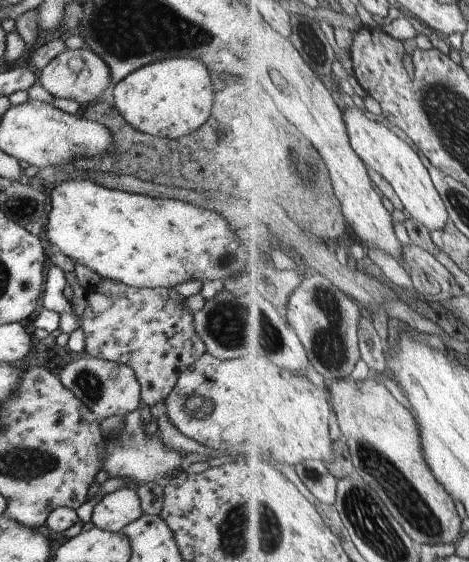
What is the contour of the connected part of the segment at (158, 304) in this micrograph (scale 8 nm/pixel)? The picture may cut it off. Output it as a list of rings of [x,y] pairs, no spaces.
[[[99,278],[99,282],[84,292],[83,355],[125,364],[140,385],[143,404],[151,407],[163,402],[178,375],[205,353],[204,344],[193,331],[192,313],[187,306],[182,309],[186,298],[172,289],[139,289]]]

